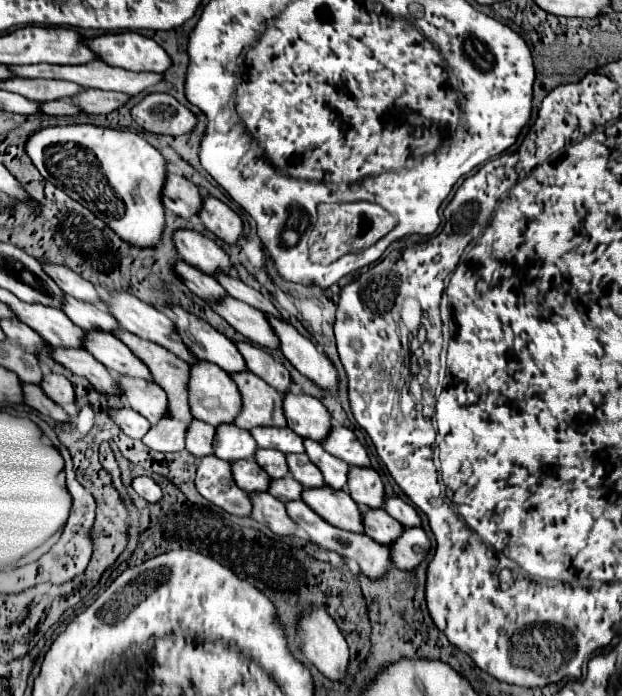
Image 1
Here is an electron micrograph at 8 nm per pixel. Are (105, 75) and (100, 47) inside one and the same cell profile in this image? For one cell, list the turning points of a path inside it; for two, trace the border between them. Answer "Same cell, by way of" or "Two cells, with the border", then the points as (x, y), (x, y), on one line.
Two cells, with the border (96, 59), (98, 59), (98, 61), (104, 62), (106, 65), (122, 68), (125, 70), (130, 70), (131, 72), (155, 73), (158, 75), (164, 73)

